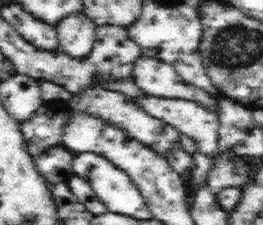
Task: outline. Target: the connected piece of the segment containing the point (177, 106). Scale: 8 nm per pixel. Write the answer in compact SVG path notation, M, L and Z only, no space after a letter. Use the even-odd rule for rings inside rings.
M145 94L131 98L144 108L149 115L156 116L177 127L180 134L195 140L196 152L216 156L218 147L218 115L189 100L169 100Z

